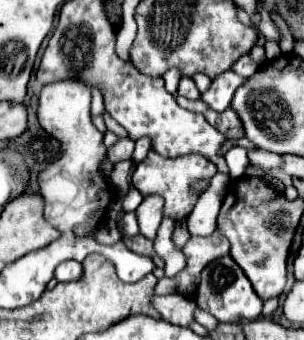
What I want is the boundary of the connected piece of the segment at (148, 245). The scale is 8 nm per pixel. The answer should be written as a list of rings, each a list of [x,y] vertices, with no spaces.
[[[123,237],[123,243],[127,245],[127,249],[131,249],[133,253],[139,253],[139,255],[145,255],[149,257],[157,267],[163,267],[163,259],[157,257],[157,253],[153,251],[153,241],[149,241],[147,237]]]

